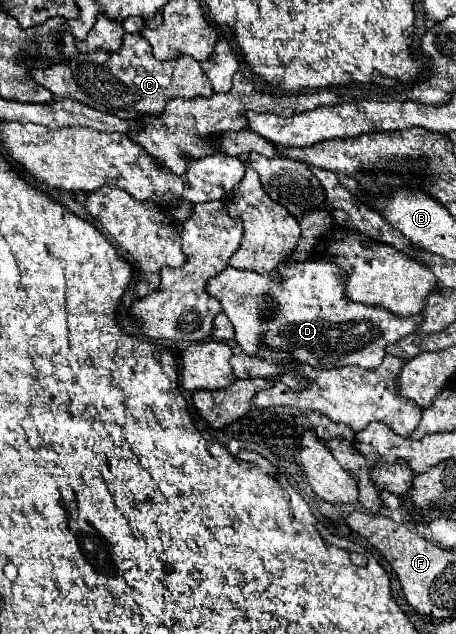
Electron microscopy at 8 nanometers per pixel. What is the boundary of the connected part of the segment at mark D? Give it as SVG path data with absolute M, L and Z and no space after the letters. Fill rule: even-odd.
M287 261L277 267L279 279L271 275L261 275L255 271L241 271L227 267L221 275L207 281L207 293L215 297L223 313L235 327L237 345L251 357L259 355L259 345L273 347L273 351L289 353L299 363L307 363L311 367L335 369L347 365L359 365L363 369L375 369L381 365L385 357L385 347L397 343L399 339L417 331L421 323L419 317L395 317L387 313L383 307L367 307L361 303L351 303L345 297L345 275L337 265L327 261ZM267 307L273 307L273 313L267 315Z

